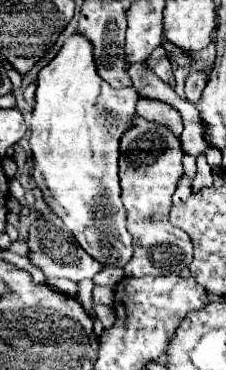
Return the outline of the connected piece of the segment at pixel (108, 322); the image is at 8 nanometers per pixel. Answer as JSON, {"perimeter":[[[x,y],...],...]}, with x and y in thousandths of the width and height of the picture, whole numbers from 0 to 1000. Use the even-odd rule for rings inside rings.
{"perimeter":[[[420,822],[416,841],[434,862],[447,868],[460,889],[478,889],[504,876],[513,849],[496,827]]]}

